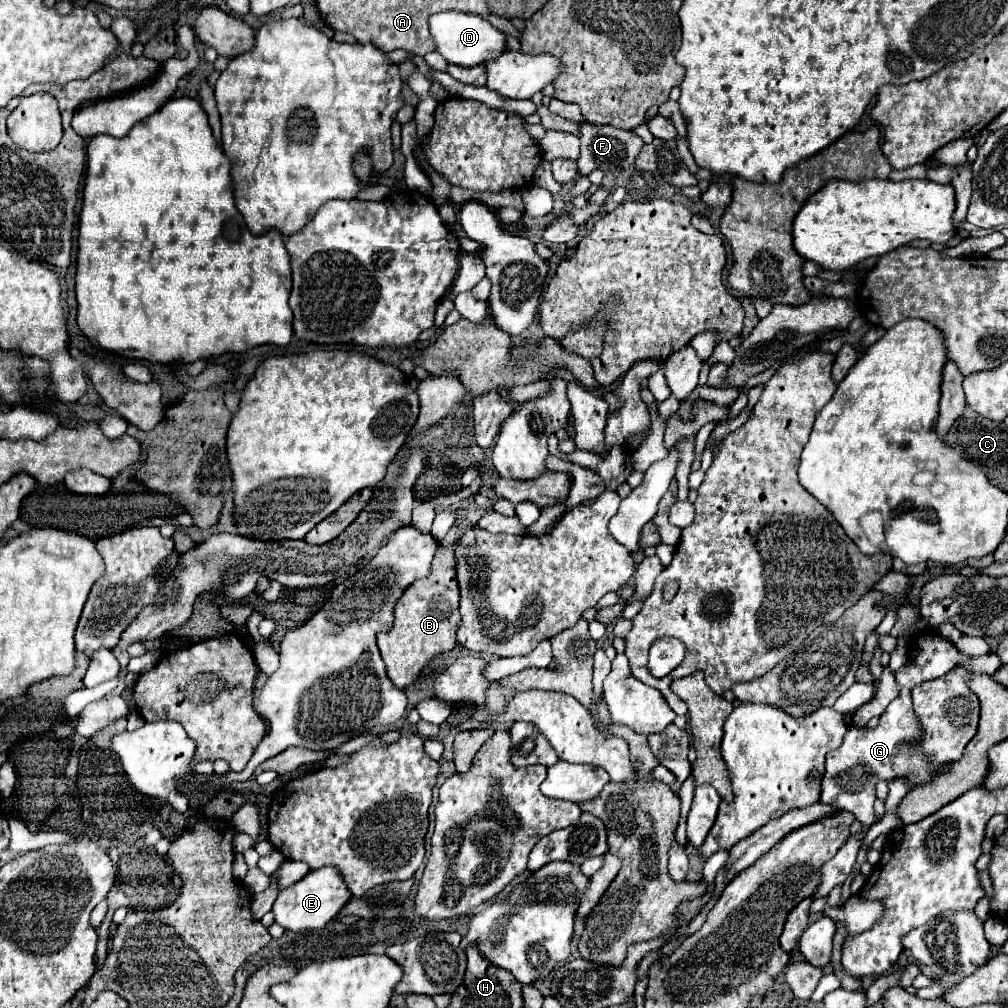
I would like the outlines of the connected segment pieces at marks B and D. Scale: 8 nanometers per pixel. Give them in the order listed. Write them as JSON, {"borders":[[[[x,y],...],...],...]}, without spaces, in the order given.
{"borders":[[[[451,548],[437,550],[431,564],[431,574],[427,578],[415,580],[411,586],[405,588],[403,596],[395,604],[393,614],[395,614],[393,628],[385,634],[377,634],[377,646],[381,650],[391,682],[403,690],[415,682],[415,678],[421,674],[421,670],[433,656],[449,652],[457,644],[455,630],[461,618],[459,618],[459,588]]],[[[439,12],[429,18],[429,32],[435,42],[435,50],[449,62],[463,68],[477,66],[487,58],[497,58],[497,54],[505,52],[505,36],[495,30],[481,16],[467,16],[457,12]]]]}

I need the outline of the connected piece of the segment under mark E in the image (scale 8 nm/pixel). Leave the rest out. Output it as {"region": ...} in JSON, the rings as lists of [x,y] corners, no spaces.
{"region":[[[321,868],[321,870],[311,870],[305,878],[301,878],[299,882],[283,888],[279,892],[279,898],[273,904],[273,914],[275,914],[275,922],[279,926],[283,926],[285,930],[291,932],[305,932],[305,930],[321,930],[325,928],[325,924],[329,920],[333,920],[341,906],[349,900],[351,892],[345,886],[341,872],[337,868]]]}

